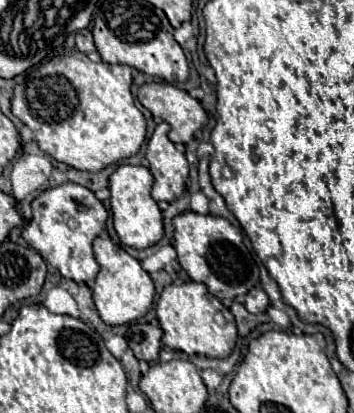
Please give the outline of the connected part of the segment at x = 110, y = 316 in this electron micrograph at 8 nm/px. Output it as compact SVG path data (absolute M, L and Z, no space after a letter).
M94 239L94 257L100 265L96 283L92 287L94 305L106 325L124 325L144 317L154 301L154 283L150 275L142 269L140 261L128 255L122 247L114 245L110 239Z

